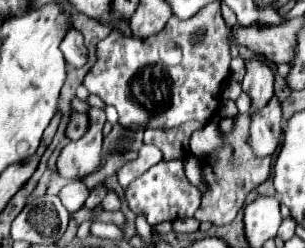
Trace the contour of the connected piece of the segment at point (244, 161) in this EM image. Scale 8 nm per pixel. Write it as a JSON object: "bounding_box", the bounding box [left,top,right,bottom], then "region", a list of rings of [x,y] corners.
{"bounding_box":[195,113,271,225],"region":[[[239,113],[235,116],[235,127],[230,133],[223,132],[224,143],[229,145],[227,153],[217,153],[203,161],[203,173],[209,181],[209,191],[203,195],[201,209],[197,209],[195,217],[199,221],[211,221],[213,225],[229,225],[235,215],[241,211],[245,197],[257,189],[261,183],[265,183],[271,175],[271,157],[255,157],[249,147],[245,145],[249,133],[250,114]]]}

